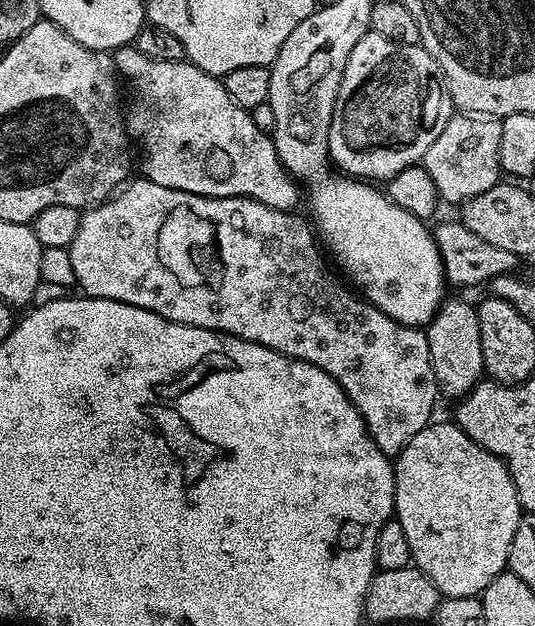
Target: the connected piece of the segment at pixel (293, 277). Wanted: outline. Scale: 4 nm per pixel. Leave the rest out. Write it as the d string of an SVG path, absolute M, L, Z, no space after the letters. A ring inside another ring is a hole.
M145 179L133 181L131 180L125 187L119 189L109 201L103 201L97 207L87 208L80 216L80 227L76 231L76 239L72 239L68 256L70 256L70 269L74 272L79 287L82 288L79 290L85 296L123 301L132 307L144 307L144 311L152 311L172 323L204 327L217 333L227 333L233 337L248 339L252 343L260 343L277 353L283 353L286 357L295 357L320 367L328 375L332 375L336 383L340 383L340 387L361 415L376 447L380 447L380 451L388 455L401 453L404 447L408 447L408 443L412 443L412 439L416 439L416 435L422 428L431 424L433 417L430 416L434 413L434 400L439 400L440 394L428 355L428 339L425 332L413 325L394 321L388 315L384 315L384 311L380 311L365 297L355 292L353 288L345 289L326 270L327 258L307 218L306 222L304 218L297 217L299 215L297 212L274 209L271 205L254 201L251 197L201 197L188 191L176 191L172 187L160 187L160 183L152 183Z

